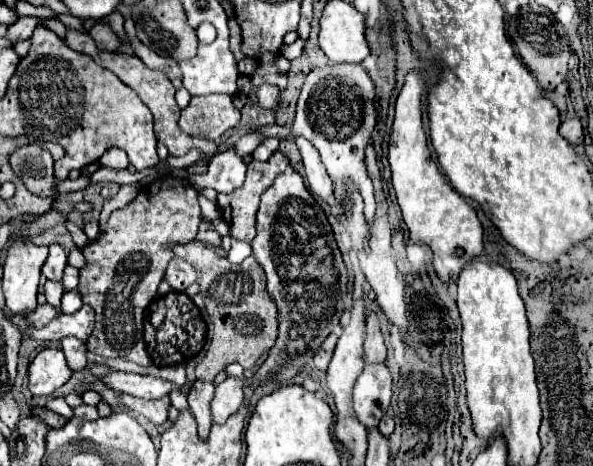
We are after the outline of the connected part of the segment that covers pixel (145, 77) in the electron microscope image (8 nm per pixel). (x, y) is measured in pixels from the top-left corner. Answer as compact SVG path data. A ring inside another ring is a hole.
M66 29L66 37L64 37L66 45L74 51L80 51L80 53L86 53L90 57L94 57L94 61L98 61L98 65L102 65L104 69L112 71L118 75L118 79L122 79L130 89L136 91L136 95L142 99L142 103L150 109L150 113L154 115L154 131L156 131L156 137L158 141L162 141L170 155L174 157L182 157L186 155L190 149L198 149L202 153L200 157L200 163L208 163L216 153L218 153L218 145L214 141L208 141L208 139L200 139L200 137L190 137L186 135L180 127L178 127L178 117L180 117L180 107L176 105L176 99L174 99L174 85L168 81L168 77L160 71L152 71L148 69L136 55L132 53L120 53L120 51L100 51L96 45L94 45L94 39L88 35L88 33L82 33L82 31L76 31L76 29Z

